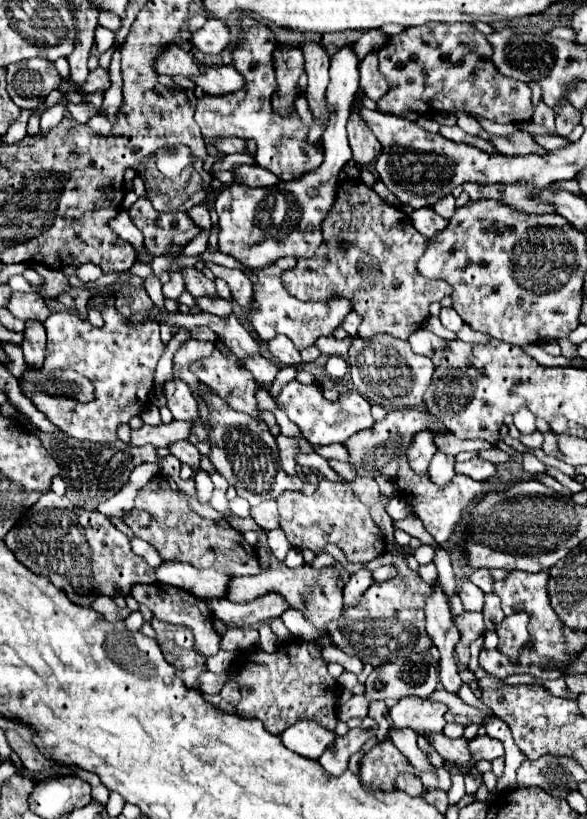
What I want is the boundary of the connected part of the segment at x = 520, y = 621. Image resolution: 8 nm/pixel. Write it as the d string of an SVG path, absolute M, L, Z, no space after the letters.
M525 612L507 616L501 626L499 626L499 650L507 654L511 660L515 660L525 644L525 638L529 636L527 626L529 626L531 616Z

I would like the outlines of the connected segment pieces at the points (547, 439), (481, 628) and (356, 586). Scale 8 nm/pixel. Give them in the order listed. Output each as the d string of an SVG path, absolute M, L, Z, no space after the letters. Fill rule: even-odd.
M543 432L543 446L545 454L551 454L551 456L559 456L559 450L557 450L557 440L553 436L553 432Z
M463 612L461 616L455 618L457 630L461 634L459 644L455 646L455 654L463 666L469 664L469 646L475 638L479 638L485 632L485 622L481 612Z
M361 568L359 572L355 572L353 576L351 576L351 580L347 582L347 586L345 586L345 596L343 596L343 600L345 600L345 604L357 604L359 602L359 596L365 592L365 588L369 588L373 584L373 578L371 578L371 572L369 570L365 570L365 568Z

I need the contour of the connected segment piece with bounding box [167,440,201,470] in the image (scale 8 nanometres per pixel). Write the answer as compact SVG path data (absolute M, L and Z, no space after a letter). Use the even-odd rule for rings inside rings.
M179 440L179 442L171 442L167 448L169 448L169 454L179 458L183 464L189 464L191 468L199 470L199 456L201 454L199 454L199 450L191 442Z

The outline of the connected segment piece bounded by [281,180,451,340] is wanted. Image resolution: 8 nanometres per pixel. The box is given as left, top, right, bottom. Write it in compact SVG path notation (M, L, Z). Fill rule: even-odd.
M361 180L339 182L333 208L329 210L329 216L325 216L321 230L325 244L317 248L317 256L297 260L293 270L285 270L281 274L281 280L285 290L301 302L327 300L335 294L353 302L369 302L369 308L361 304L361 312L357 312L363 316L359 326L361 338L369 338L365 336L365 328L373 324L373 328L377 328L373 336L391 334L407 340L423 326L429 316L429 304L451 294L443 280L427 280L417 272L415 264L427 248L427 238L413 228L405 212L383 202ZM341 244L347 246L347 252L339 250ZM373 312L377 312L377 316L373 316ZM365 320L369 320L369 324L365 324Z

